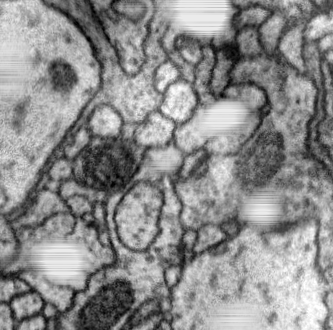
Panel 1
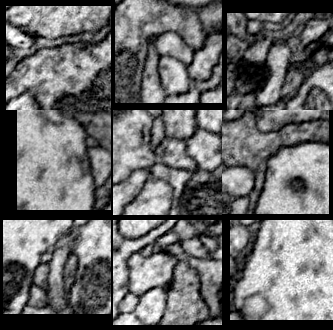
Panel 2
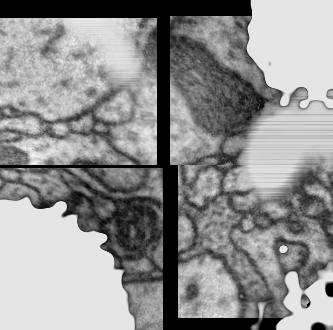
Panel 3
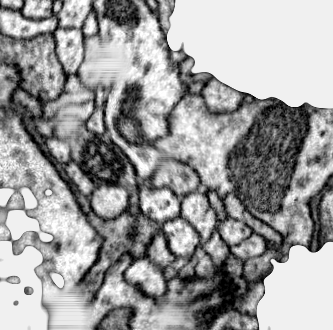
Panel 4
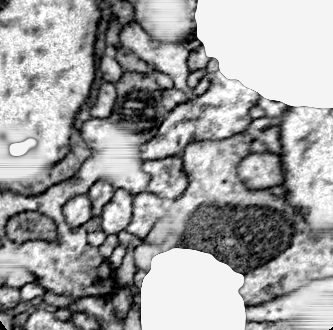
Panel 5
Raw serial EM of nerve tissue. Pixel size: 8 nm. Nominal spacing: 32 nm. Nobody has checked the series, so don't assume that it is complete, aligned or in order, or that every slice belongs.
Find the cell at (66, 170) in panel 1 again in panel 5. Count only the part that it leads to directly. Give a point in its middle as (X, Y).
(112, 70)

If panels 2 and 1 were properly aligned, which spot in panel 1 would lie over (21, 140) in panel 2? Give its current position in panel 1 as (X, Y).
(274, 288)

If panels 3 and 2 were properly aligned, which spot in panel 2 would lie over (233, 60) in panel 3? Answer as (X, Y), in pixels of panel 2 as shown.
(82, 66)

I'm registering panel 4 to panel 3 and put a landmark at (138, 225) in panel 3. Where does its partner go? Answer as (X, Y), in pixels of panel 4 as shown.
(106, 162)

